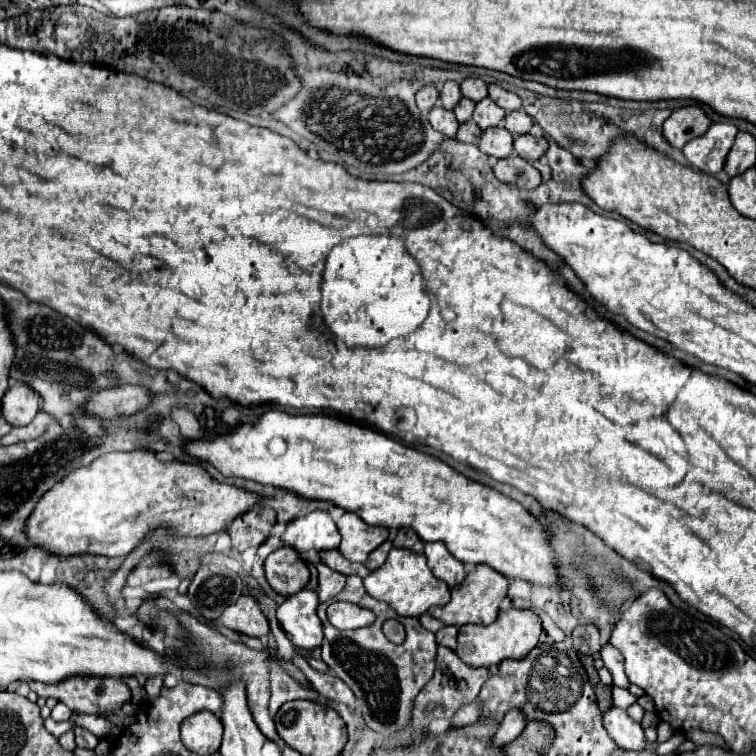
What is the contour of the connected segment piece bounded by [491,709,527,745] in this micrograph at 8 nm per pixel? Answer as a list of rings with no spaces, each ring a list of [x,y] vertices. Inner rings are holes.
[[[513,709],[513,711],[515,711],[515,713],[505,715],[505,719],[501,721],[497,733],[495,733],[493,739],[491,739],[493,745],[505,745],[505,743],[511,743],[511,741],[517,739],[517,737],[521,735],[521,731],[525,729],[525,725],[527,725],[525,717],[523,717],[517,709]]]

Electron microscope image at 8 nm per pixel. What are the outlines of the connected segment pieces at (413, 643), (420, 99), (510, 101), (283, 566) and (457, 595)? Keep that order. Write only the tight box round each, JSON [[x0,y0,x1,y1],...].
[[317,575,437,737],[417,85,439,113],[489,83,521,111],[265,547,309,595],[427,565,509,625]]

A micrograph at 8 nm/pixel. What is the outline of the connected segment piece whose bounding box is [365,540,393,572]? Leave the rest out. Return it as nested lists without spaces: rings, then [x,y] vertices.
[[[387,540],[369,555],[367,561],[365,562],[365,566],[370,572],[374,571],[385,563],[387,555],[392,547],[392,542]]]

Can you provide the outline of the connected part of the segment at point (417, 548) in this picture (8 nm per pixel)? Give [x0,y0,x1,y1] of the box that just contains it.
[393,529,425,553]

